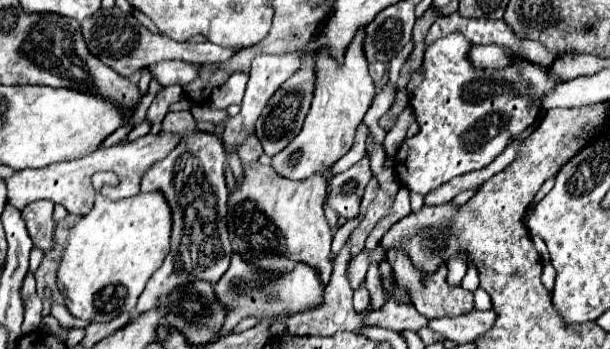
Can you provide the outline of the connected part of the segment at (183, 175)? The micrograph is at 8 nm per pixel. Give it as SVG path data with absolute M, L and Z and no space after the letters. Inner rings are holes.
M179 111L179 113L169 113L163 121L163 131L177 131L177 133L185 133L187 131L187 139L183 139L169 157L165 157L159 165L153 165L141 181L141 191L159 191L163 193L163 197L167 199L169 207L171 207L171 221L173 221L173 229L171 229L171 253L167 255L167 259L163 261L163 265L155 271L155 275L151 275L145 291L141 293L135 311L137 313L145 313L149 309L153 309L159 299L163 301L173 289L195 281L195 279L203 279L209 283L215 283L223 277L223 273L229 267L231 261L231 239L229 239L229 231L227 231L227 195L229 189L225 185L225 149L219 141L217 135L211 133L203 133L197 131L195 127L195 119L189 111Z

